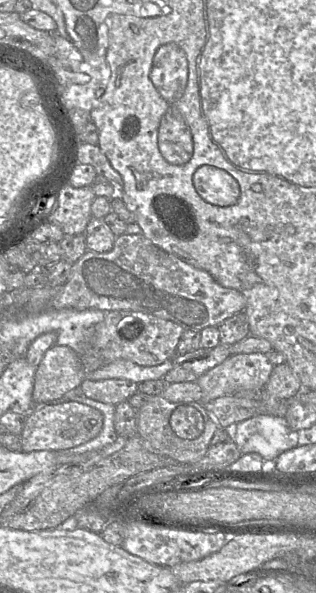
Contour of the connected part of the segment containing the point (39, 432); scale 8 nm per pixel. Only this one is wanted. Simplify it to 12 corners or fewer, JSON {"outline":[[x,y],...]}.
{"outline":[[64,400],[35,406],[23,452],[62,451],[95,438],[102,413]]}

